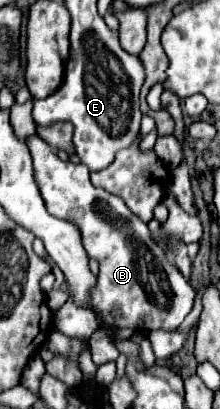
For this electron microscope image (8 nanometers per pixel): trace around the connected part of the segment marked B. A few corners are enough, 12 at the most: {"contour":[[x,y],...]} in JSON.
{"contour":[[28,138],[50,214],[100,274],[98,320],[176,330],[194,288],[132,210]]}

